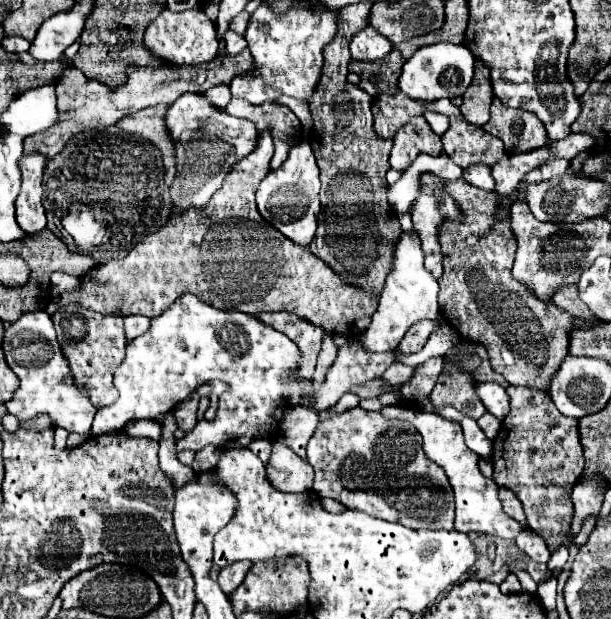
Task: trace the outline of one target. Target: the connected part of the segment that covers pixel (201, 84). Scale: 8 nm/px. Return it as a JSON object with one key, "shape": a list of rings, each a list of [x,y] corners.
{"shape":[[[244,48],[238,56],[216,56],[212,62],[206,62],[198,68],[170,68],[170,66],[152,68],[152,66],[130,64],[126,66],[126,82],[112,88],[100,80],[86,78],[78,68],[70,66],[56,84],[58,106],[66,114],[62,114],[62,120],[58,120],[58,124],[54,124],[52,128],[28,136],[24,140],[24,152],[42,152],[54,158],[84,128],[108,128],[116,124],[120,118],[134,114],[142,108],[156,106],[160,102],[168,104],[170,100],[176,100],[178,92],[206,92],[216,84],[222,82],[228,84],[230,78],[236,74],[250,74],[254,68],[256,68],[254,58],[248,48]]]}

